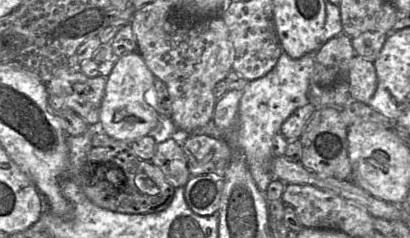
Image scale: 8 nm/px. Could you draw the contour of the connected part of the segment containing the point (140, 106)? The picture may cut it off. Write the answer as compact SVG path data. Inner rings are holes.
M138 51L119 57L107 79L105 95L101 103L99 129L127 143L149 135L157 126L160 116L153 106L154 81L155 75L147 67Z

